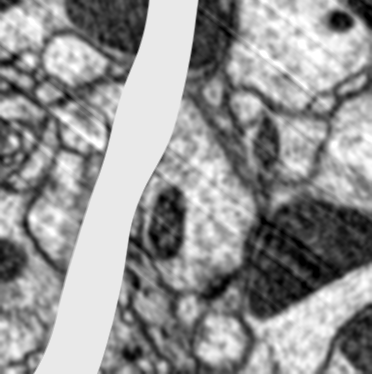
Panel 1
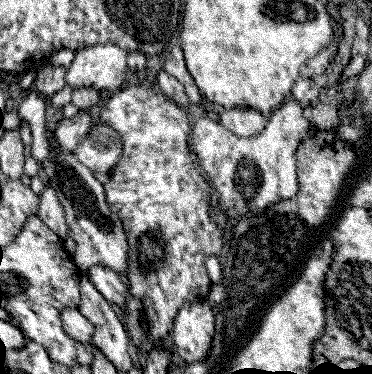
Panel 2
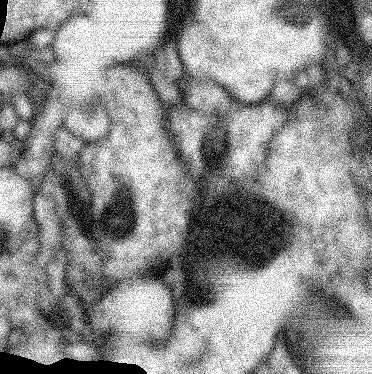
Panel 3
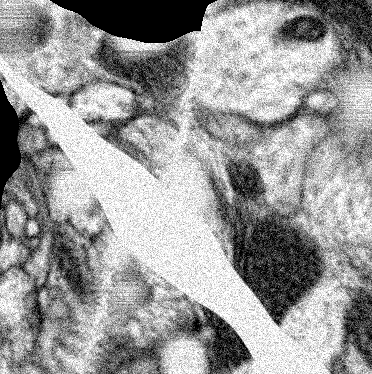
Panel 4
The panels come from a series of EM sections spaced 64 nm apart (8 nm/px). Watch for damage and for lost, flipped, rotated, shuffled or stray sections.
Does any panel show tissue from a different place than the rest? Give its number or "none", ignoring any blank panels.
none

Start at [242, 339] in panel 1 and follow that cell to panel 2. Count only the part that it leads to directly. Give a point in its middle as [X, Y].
[193, 335]

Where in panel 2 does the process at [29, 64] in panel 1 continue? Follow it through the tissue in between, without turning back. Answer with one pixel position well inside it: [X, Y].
[64, 58]

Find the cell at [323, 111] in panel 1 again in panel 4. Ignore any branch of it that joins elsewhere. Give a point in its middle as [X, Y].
[326, 103]

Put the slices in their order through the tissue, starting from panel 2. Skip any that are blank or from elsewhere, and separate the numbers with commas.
2, 4, 3, 1

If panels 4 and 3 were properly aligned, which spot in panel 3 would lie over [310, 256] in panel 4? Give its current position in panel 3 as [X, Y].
[272, 231]

